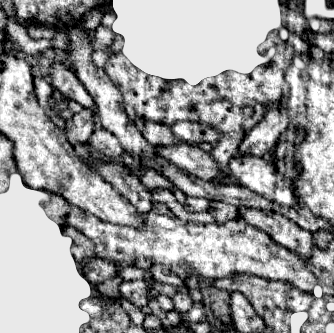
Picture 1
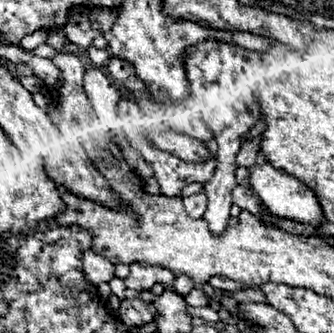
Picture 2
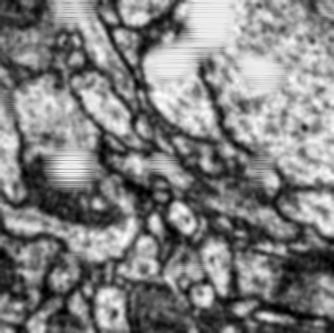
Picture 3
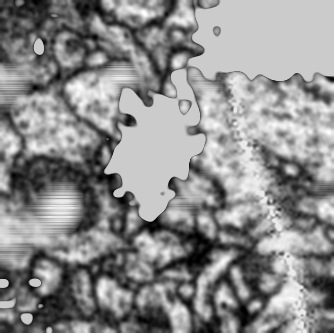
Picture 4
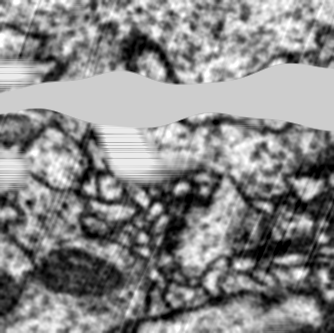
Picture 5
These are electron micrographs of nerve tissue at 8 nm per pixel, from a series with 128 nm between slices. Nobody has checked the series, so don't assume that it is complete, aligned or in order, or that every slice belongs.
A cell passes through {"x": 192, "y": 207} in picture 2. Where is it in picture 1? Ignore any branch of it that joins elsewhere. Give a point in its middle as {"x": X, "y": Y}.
{"x": 191, "y": 205}

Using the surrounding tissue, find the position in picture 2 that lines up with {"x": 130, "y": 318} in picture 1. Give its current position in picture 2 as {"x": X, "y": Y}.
{"x": 137, "y": 315}

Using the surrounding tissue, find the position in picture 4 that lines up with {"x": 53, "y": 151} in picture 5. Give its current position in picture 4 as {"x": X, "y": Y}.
{"x": 93, "y": 84}

